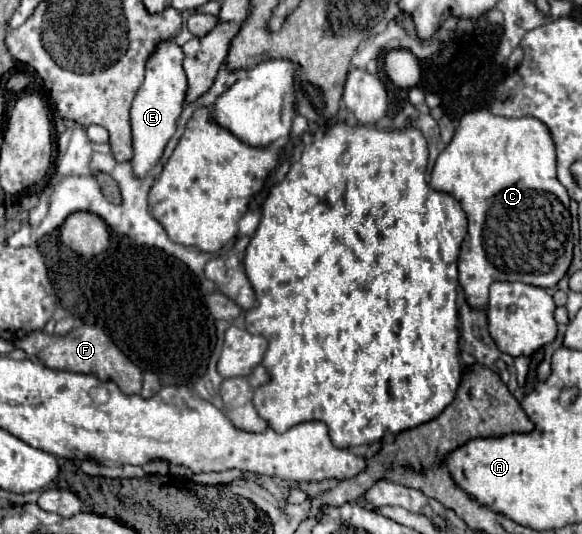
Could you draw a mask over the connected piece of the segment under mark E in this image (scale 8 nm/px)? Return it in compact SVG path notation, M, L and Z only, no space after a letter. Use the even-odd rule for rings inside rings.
M162 40L154 48L154 52L148 56L146 78L136 92L136 98L132 102L132 114L130 114L132 136L134 136L134 158L130 162L134 166L134 174L138 178L144 178L150 172L150 168L162 156L166 142L176 132L176 122L182 114L186 90L188 90L182 60L184 60L184 52L174 40Z

